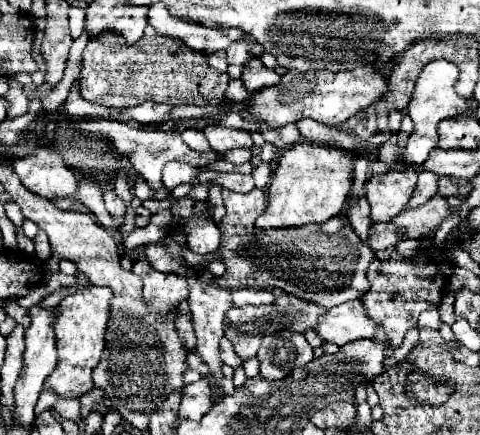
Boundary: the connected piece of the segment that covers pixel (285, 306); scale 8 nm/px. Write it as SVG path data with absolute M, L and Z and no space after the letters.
M276 296L276 304L270 306L240 306L240 308L230 308L228 316L224 320L224 336L232 342L234 352L242 358L254 358L258 352L258 344L266 334L278 332L280 328L292 328L294 332L304 332L306 328L314 328L316 326L316 318L322 316L326 310L316 306L316 304L308 304L302 298L296 296Z

